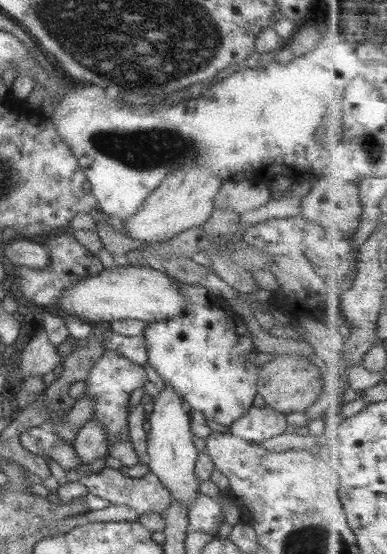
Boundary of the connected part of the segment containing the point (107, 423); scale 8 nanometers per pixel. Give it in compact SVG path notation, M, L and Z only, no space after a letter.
M105 350L95 366L88 371L85 380L87 391L85 396L93 396L97 399L95 404L95 414L91 420L97 420L105 426L107 431L107 447L109 455L119 459L123 466L132 467L138 463L138 457L133 450L131 438L129 438L128 413L129 395L143 387L147 381L147 366L137 365L129 361L114 350Z

